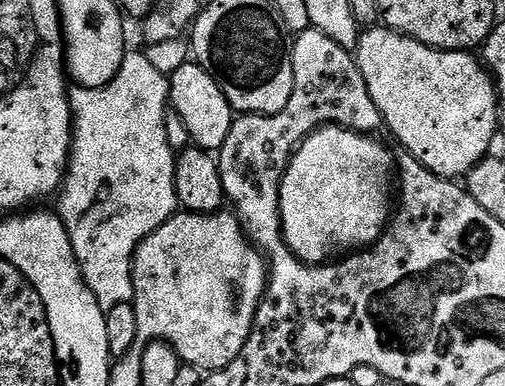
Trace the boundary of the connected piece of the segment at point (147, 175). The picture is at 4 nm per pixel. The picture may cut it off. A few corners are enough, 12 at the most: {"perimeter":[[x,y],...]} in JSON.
{"perimeter":[[128,50],[69,95],[57,195],[104,313],[180,210],[171,85]]}

